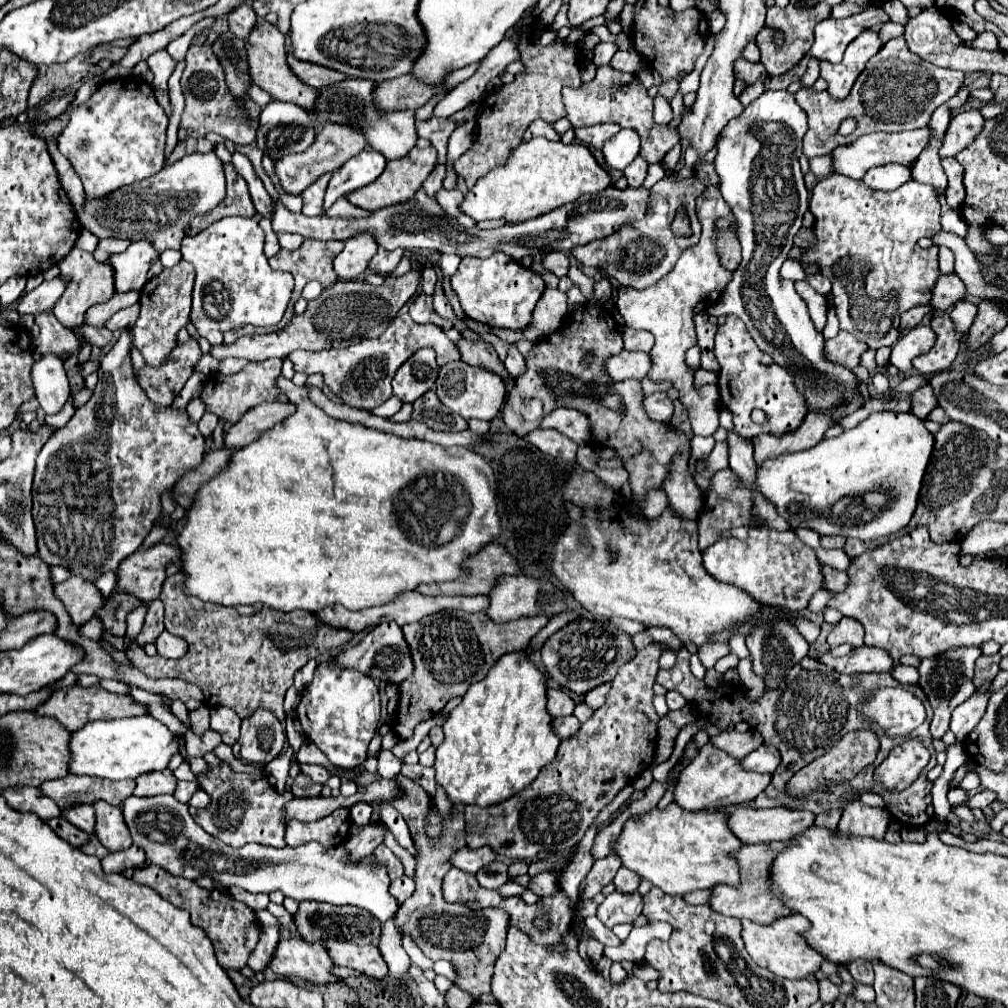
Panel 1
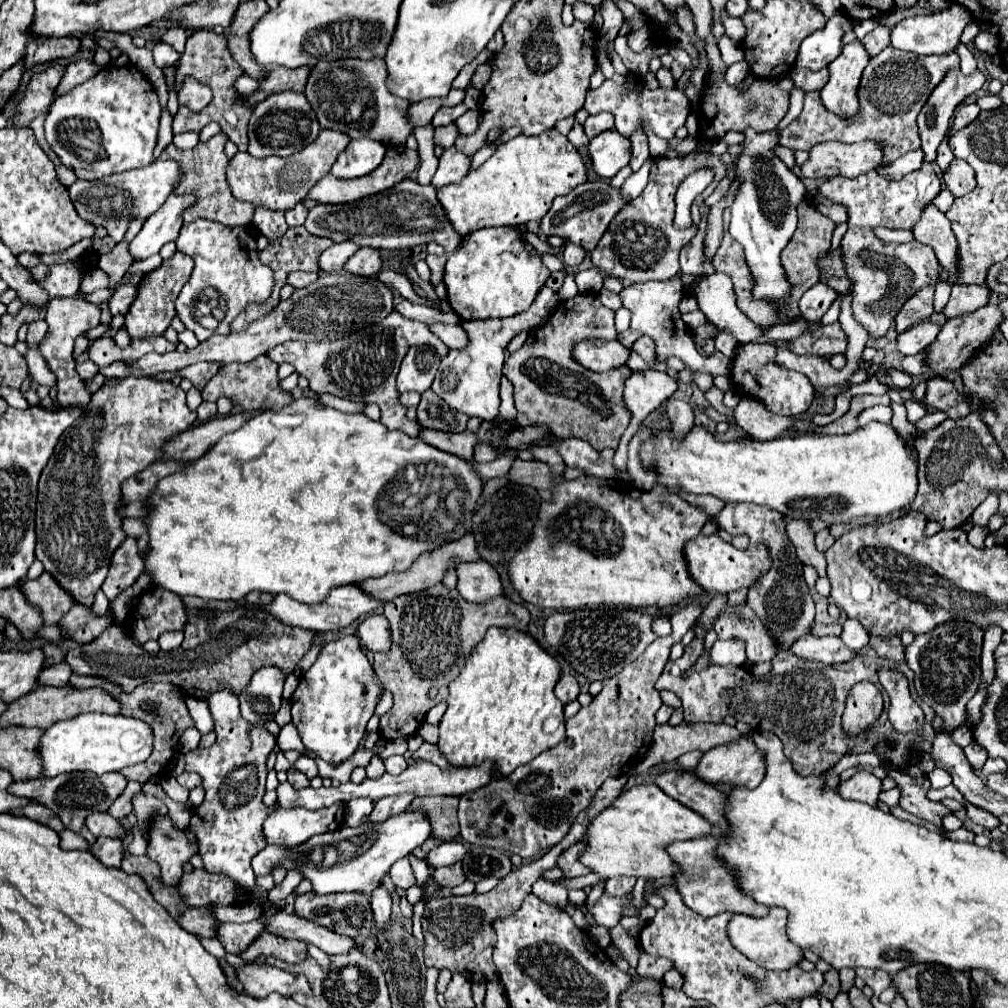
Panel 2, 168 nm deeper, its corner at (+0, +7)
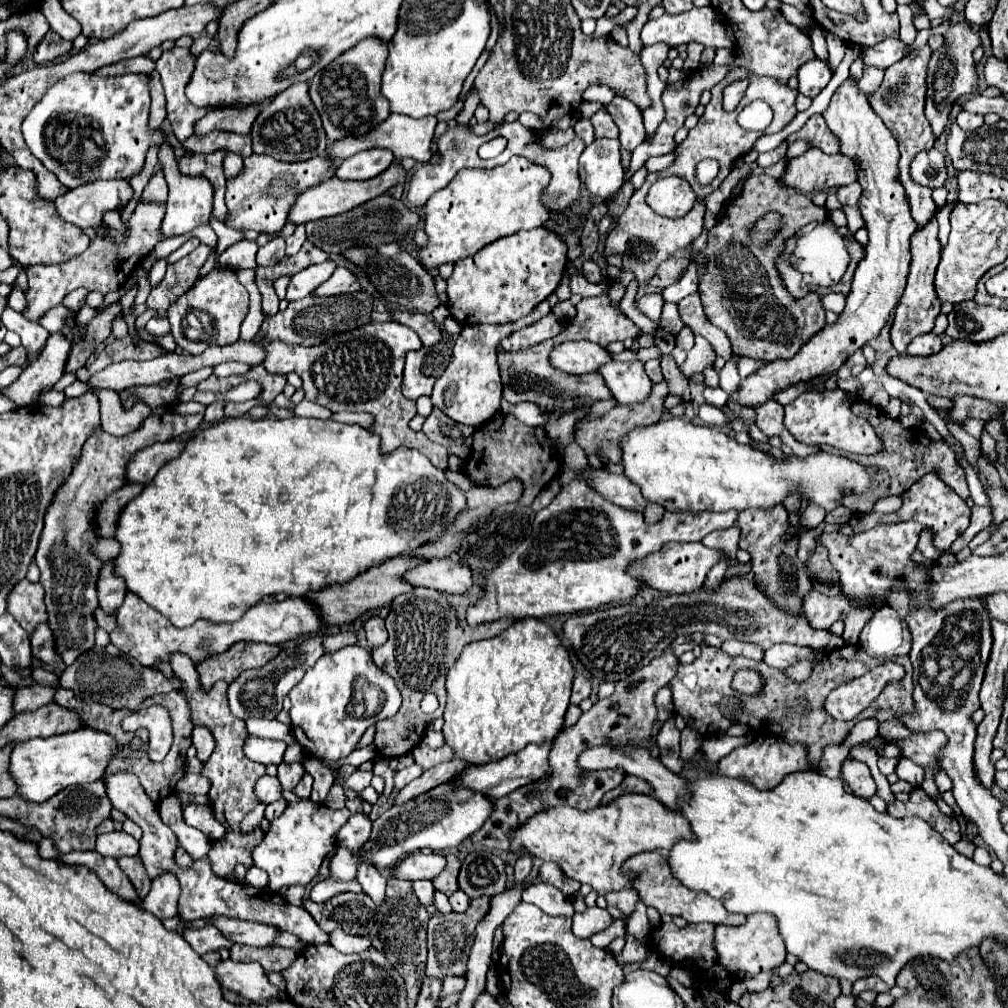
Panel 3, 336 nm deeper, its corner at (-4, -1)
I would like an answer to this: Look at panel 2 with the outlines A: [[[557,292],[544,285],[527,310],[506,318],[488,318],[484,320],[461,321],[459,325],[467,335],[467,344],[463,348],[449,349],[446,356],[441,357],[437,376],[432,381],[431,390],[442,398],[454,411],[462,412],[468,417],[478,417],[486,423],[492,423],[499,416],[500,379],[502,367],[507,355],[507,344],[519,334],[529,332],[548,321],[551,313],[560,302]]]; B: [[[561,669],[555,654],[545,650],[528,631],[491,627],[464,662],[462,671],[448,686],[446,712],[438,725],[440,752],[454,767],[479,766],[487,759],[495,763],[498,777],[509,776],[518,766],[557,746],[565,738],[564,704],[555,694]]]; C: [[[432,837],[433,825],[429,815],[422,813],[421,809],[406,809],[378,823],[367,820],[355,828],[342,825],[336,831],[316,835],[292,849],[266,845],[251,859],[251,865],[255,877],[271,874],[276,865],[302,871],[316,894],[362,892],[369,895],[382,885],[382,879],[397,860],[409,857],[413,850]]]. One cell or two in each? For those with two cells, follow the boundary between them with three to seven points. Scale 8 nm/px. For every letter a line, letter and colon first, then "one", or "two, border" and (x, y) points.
A: one
B: one
C: one

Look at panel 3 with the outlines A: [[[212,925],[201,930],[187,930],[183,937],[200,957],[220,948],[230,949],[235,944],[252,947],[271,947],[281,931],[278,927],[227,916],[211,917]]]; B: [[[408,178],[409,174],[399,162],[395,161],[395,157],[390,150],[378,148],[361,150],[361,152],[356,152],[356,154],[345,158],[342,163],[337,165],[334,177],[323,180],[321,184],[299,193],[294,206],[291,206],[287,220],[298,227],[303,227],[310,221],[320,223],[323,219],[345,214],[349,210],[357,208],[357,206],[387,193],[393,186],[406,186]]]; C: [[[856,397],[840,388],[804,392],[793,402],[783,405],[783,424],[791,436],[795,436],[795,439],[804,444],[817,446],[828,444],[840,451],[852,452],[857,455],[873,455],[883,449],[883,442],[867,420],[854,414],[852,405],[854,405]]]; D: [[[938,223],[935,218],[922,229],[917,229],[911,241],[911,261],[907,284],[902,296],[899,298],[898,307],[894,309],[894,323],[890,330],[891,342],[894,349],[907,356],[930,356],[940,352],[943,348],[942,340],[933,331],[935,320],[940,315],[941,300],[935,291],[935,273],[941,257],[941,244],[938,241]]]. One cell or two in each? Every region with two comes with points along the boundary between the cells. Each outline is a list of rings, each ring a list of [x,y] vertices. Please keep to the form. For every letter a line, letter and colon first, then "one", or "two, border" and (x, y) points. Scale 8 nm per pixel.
A: two, border (212, 926), (223, 934), (233, 943)
B: two, border (394, 160), (378, 175), (368, 179), (348, 180), (334, 175)
C: one
D: two, border (932, 331), (919, 333), (905, 347), (905, 354)

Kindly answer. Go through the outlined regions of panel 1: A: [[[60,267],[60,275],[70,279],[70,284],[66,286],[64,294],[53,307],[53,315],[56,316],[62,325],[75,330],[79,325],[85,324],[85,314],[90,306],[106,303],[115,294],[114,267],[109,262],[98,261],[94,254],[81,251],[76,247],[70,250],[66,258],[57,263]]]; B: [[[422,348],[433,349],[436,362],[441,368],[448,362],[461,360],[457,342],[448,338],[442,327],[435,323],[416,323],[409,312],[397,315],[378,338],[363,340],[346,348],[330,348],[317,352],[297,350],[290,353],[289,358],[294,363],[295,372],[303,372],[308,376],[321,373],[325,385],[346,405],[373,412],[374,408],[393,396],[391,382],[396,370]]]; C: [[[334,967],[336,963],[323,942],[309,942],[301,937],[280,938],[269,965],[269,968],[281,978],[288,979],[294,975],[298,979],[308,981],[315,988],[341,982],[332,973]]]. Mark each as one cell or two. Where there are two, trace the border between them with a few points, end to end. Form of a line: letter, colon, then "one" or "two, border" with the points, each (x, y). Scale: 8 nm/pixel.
A: one
B: one
C: one

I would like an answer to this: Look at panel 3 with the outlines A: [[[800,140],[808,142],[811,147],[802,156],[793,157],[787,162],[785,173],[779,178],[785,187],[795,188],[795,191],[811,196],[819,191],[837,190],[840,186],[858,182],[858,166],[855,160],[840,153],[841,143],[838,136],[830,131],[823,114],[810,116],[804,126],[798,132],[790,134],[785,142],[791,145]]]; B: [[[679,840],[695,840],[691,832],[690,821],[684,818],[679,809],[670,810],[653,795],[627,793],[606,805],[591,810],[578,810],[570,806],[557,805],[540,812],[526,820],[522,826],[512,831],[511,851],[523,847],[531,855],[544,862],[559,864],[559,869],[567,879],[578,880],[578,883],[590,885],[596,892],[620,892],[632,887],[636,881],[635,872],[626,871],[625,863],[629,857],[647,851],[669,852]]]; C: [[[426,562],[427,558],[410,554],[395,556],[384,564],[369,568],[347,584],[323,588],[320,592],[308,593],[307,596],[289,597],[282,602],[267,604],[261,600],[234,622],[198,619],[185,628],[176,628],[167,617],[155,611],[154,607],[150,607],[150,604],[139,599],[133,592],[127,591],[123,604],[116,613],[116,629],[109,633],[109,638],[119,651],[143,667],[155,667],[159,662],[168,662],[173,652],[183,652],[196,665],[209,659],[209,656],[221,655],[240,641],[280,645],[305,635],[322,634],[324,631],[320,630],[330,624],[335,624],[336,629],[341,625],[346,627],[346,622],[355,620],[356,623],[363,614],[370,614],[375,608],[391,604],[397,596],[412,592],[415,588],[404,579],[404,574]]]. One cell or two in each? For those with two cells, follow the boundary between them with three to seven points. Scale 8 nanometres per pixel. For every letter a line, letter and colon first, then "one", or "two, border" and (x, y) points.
A: two, border (810, 147), (819, 148), (826, 153), (839, 153)
B: one
C: two, border (306, 596), (316, 604), (319, 612), (324, 617), (326, 625)

